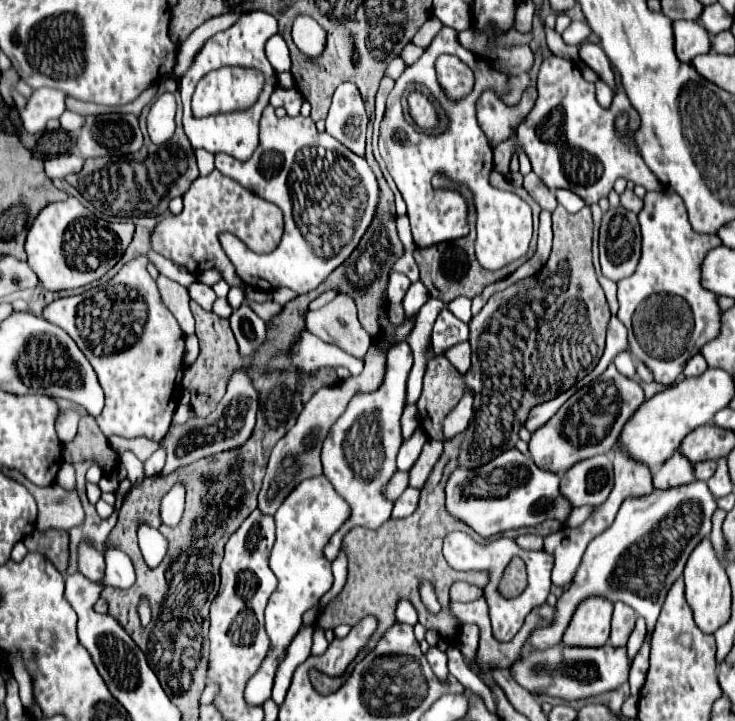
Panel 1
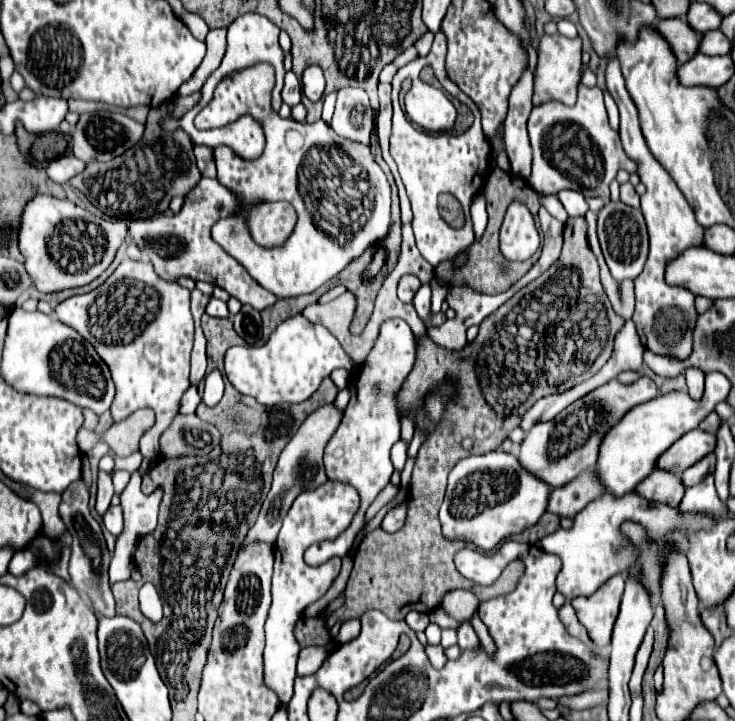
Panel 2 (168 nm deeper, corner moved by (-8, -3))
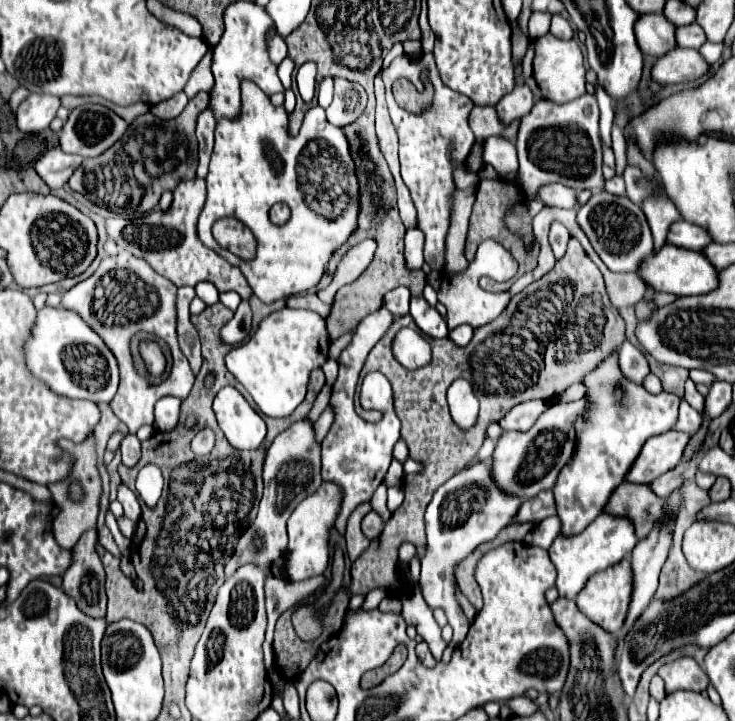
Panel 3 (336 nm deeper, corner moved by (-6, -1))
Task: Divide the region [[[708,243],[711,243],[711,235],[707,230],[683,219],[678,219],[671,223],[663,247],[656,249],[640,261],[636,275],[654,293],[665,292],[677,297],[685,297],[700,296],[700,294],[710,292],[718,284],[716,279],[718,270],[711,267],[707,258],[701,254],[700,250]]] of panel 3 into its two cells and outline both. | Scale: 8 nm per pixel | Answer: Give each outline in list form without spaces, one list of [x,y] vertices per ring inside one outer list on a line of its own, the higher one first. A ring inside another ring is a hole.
[[[678,219],[671,223],[667,231],[666,243],[691,251],[700,251],[711,243],[711,235],[695,224]]]
[[[665,243],[660,249],[656,249],[652,254],[640,261],[640,266],[636,269],[636,275],[647,287],[655,292],[665,292],[674,294],[677,297],[700,296],[710,292],[716,287],[718,270],[711,267],[707,258],[701,251],[691,251],[685,248]]]

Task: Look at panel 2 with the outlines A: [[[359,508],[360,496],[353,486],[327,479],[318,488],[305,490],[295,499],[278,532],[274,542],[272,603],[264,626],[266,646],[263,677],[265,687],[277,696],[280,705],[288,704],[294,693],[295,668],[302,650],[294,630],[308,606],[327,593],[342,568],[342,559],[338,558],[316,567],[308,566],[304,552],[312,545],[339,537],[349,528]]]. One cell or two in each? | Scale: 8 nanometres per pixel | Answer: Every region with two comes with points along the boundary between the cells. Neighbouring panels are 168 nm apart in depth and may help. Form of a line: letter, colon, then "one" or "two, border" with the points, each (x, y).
A: one

